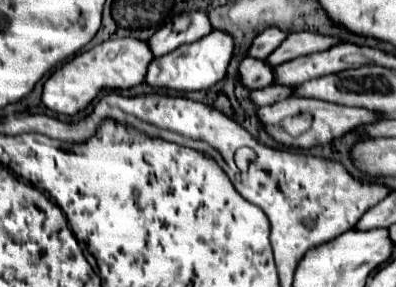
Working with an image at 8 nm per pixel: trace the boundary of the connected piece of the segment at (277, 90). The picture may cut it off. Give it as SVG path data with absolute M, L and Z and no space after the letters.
M269 85L269 87L263 87L263 89L257 89L251 93L251 99L255 101L255 105L263 107L263 105L271 105L271 103L277 103L277 101L283 101L287 97L293 95L293 89L291 87L283 87L283 85Z

